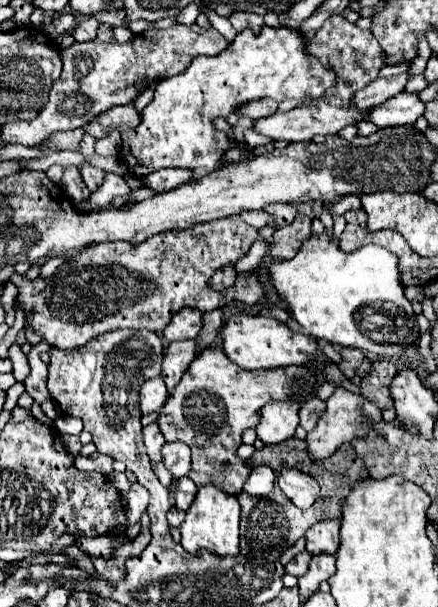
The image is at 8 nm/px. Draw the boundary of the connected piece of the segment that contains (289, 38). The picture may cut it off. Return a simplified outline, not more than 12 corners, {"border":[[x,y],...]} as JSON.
{"border":[[298,28],[242,30],[162,78],[120,158],[138,176],[214,172],[212,118],[320,98],[332,66]]}

